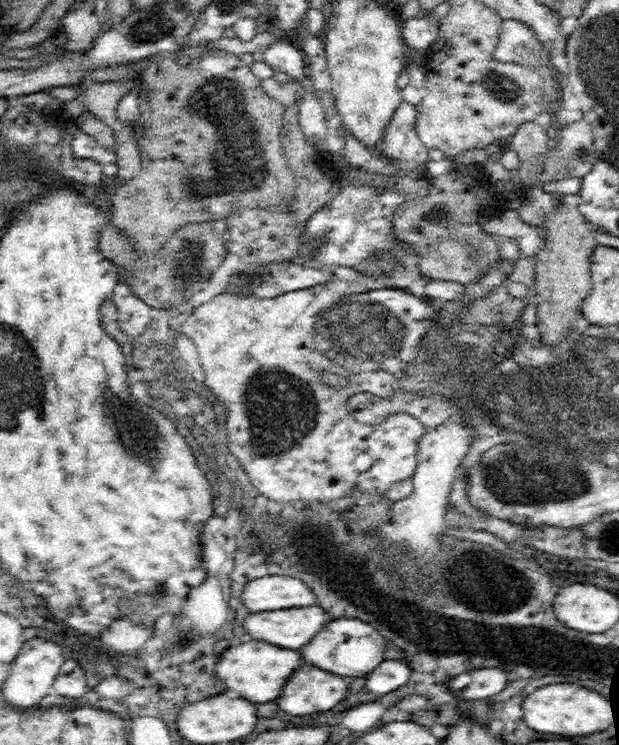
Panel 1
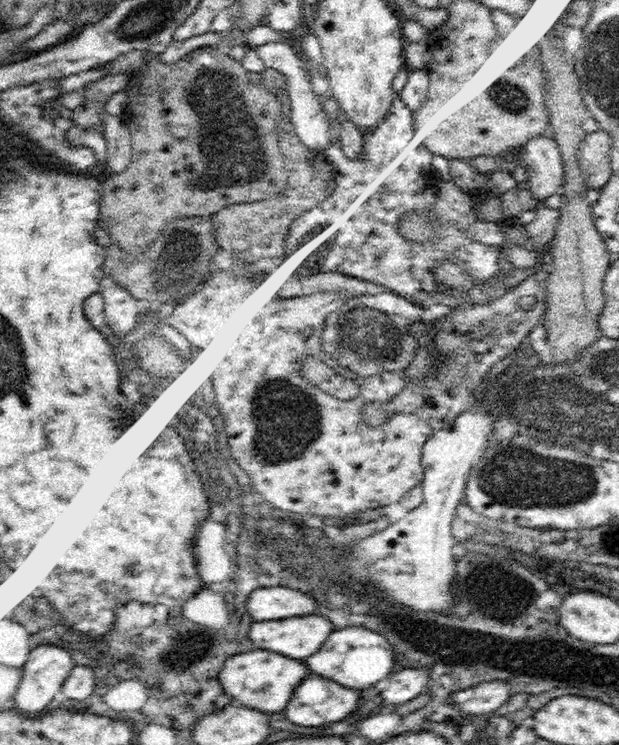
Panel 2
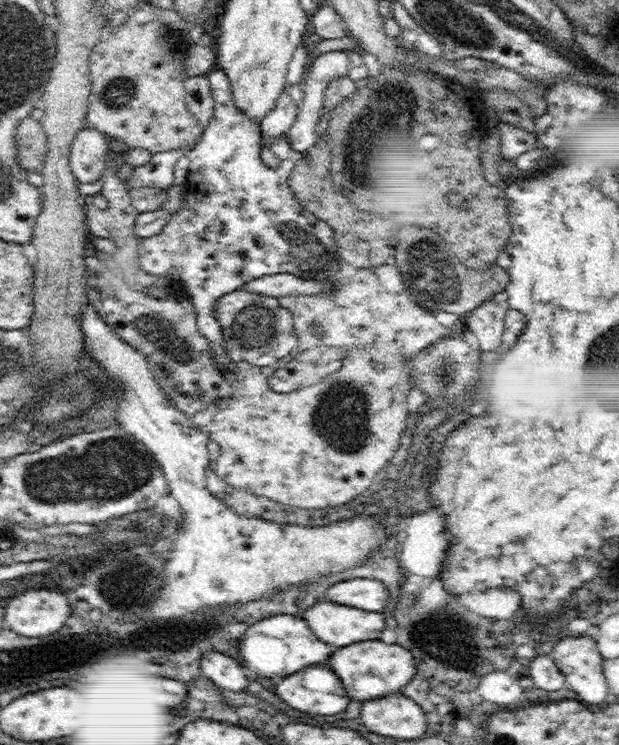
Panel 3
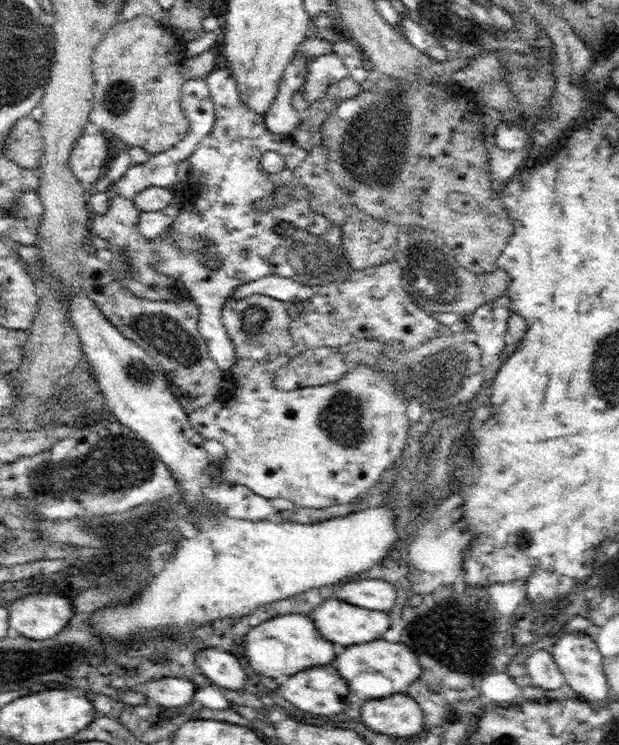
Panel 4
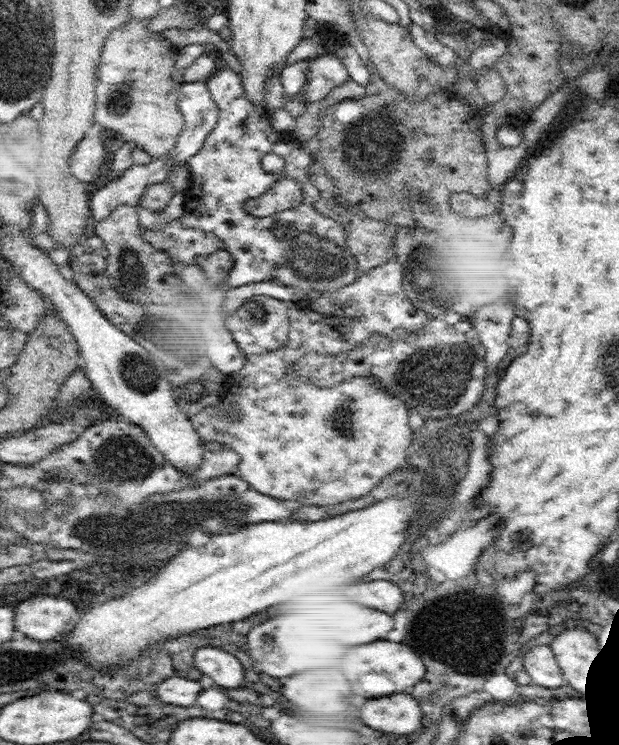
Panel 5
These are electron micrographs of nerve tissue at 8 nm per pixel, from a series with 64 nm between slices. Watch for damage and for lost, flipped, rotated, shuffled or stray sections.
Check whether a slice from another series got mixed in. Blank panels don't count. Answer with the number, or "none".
none

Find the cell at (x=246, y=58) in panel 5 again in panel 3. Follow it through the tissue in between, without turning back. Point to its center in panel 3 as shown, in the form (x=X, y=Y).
(x=263, y=26)

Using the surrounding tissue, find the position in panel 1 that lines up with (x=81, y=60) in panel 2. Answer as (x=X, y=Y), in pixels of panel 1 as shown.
(x=88, y=66)

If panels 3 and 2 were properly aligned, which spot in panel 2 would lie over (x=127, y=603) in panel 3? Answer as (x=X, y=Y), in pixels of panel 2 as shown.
(x=500, y=612)

